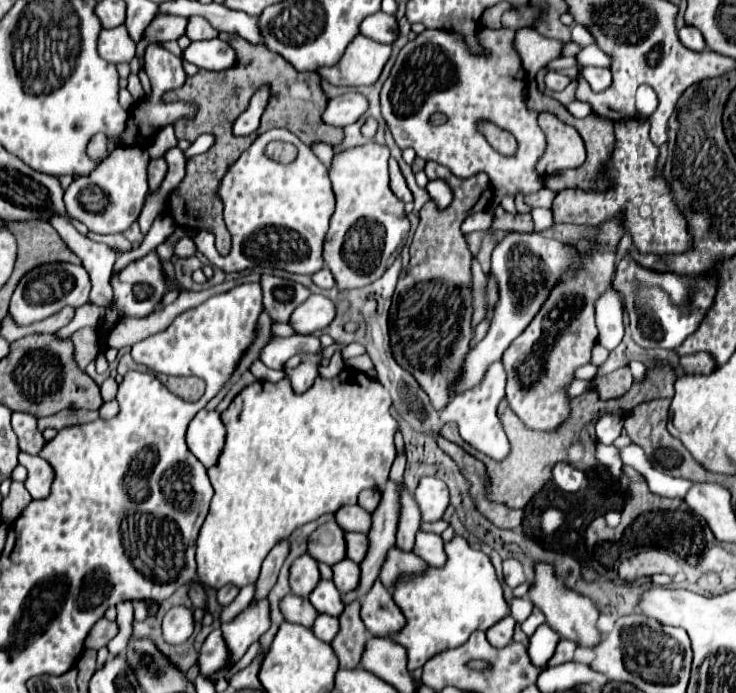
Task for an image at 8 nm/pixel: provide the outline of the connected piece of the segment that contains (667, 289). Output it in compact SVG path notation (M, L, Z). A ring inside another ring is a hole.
M625 256L615 270L611 286L621 294L625 312L629 314L629 326L633 340L649 350L655 348L677 348L691 336L703 322L709 306L717 294L717 272L695 272L695 274L675 274L657 272L639 266L631 256Z

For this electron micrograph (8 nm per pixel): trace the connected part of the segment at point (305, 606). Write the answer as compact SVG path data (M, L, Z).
M287 594L279 602L279 608L281 608L281 614L285 616L287 622L301 624L301 626L307 626L307 628L313 626L315 616L317 616L317 610L311 606L311 602L307 598L299 598L295 594Z

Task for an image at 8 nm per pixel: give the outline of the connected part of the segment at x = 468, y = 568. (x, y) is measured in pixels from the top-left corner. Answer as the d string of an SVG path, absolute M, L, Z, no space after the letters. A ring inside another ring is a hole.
M453 536L451 542L445 542L445 554L447 554L445 566L441 568L427 566L427 574L399 574L393 586L393 600L405 616L405 626L399 632L391 634L391 640L405 646L409 672L421 668L435 654L461 646L471 632L487 630L495 622L499 622L503 616L509 614L509 604L503 598L503 588L497 580L495 568L491 560L487 558L487 554L483 554L481 550L473 550L463 536Z

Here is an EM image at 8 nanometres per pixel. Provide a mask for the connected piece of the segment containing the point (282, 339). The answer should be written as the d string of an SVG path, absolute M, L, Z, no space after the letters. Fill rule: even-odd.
M293 334L293 336L271 336L271 340L261 350L259 358L265 366L281 370L283 364L295 356L305 352L319 352L319 338L309 334Z

